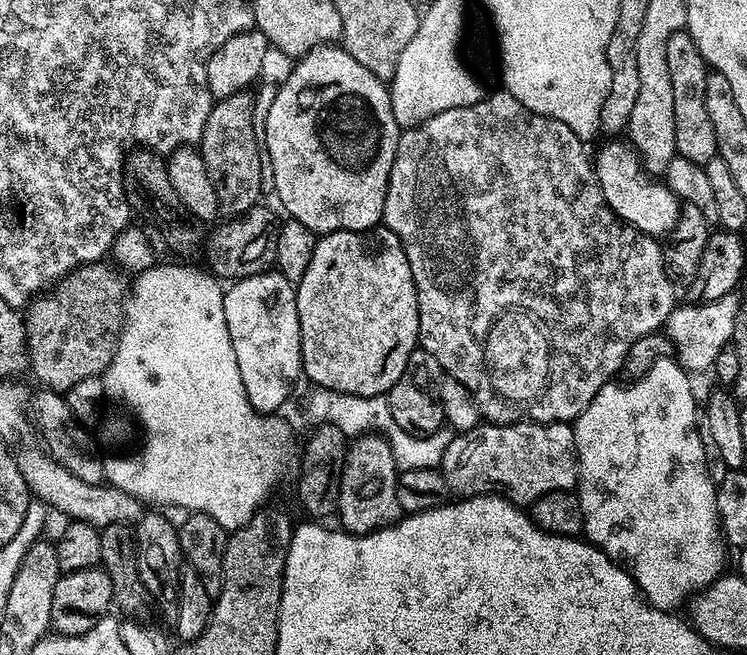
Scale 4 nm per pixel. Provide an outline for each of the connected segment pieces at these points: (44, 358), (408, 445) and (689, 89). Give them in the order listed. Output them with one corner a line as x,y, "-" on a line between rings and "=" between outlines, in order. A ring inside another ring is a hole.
97,262
73,268
27,305
24,337
28,339
28,363
45,389
67,394
74,382
108,371
124,324
126,280
124,284
124,276
106,265
=
329,388
311,389
308,396
308,416
313,425
329,424
338,426
345,436
359,438
365,434
379,434
392,447
392,457
397,469
414,470
415,468
439,468
442,458
446,454
446,446
450,446
454,435
451,428
445,426
431,432
428,436
417,436
414,432
407,432
394,422
394,414
390,414
390,406
384,396
355,396
=
685,30
670,34
670,42
666,42
666,66
670,66
670,86
674,86
674,142
676,154
682,158
690,158
690,162
705,165
710,158
716,156
716,139
714,125
710,122
710,113
706,110
706,78
709,66
702,58
698,46
694,46
694,38

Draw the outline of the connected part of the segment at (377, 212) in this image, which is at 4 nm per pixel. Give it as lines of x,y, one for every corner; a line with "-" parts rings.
321,46
310,50
306,55
295,61
292,73
279,85
277,97
270,107
270,112
265,115
265,124
262,127
262,144
266,149
266,158
274,168
274,196
280,199
282,207
288,211
287,215
293,220
302,222
302,226
309,228
317,234
329,232
366,232
381,223
384,214
384,199
388,189
390,170
394,166
394,158
398,150
401,128
394,122
392,109
392,94
389,85
380,80
362,62
350,58
350,54
342,46

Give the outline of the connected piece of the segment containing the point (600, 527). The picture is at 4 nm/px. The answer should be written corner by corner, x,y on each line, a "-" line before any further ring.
675,359
658,360
654,366
640,380
628,383
609,382
594,394
590,406
582,410
582,414
576,417
572,433
576,443
576,475
578,477
578,495
582,514
584,515
584,531
588,543
600,548
611,558
612,563
619,564
625,572
631,576
636,583
639,595
654,608
661,610
676,610
676,607
685,600
691,601
693,597
704,591
718,579
725,571
724,568
724,530
720,527
720,515
716,509
716,485
717,481
712,480
708,473
709,453
702,446
700,428
698,427
698,400
692,393
693,377
685,372
684,367
676,363

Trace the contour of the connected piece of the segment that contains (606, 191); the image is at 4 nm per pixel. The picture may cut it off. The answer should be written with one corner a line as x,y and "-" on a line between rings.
620,142
608,143
610,145
594,158
596,177
602,194
611,206
612,213
624,223
645,232
647,236
663,237
674,226
680,213
681,201
668,189
667,183
654,184
650,181
653,179
646,175
635,151
627,143
616,143

